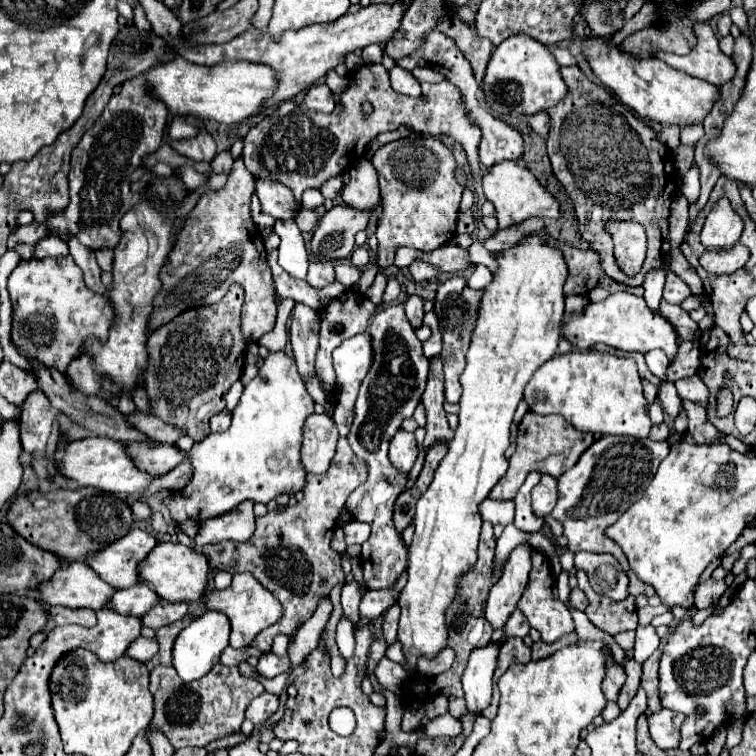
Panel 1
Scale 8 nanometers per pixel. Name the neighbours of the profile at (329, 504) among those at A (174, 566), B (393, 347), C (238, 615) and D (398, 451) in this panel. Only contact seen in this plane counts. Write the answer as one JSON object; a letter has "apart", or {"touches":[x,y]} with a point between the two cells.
{"A":{"touches":[206,558]},"B":{"touches":[361,463]},"C":{"touches":[271,593]},"D":"apart"}

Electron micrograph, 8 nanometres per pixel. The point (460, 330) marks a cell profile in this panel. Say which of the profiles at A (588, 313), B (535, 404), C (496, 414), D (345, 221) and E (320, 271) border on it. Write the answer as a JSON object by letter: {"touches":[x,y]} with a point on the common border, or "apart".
{"A":"apart","B":"apart","C":{"touches":[468,347]},"D":"apart","E":"apart"}

